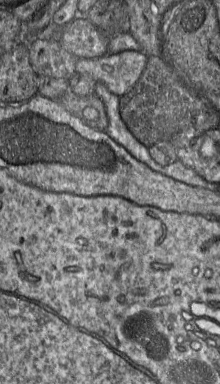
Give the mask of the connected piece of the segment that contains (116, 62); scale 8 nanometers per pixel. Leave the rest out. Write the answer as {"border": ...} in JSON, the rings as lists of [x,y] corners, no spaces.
{"border":[[[125,50],[97,58],[77,58],[75,70],[102,82],[111,93],[121,97],[138,81],[147,60],[143,51]]]}

